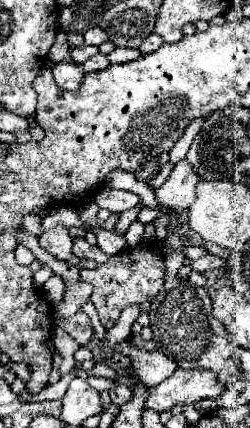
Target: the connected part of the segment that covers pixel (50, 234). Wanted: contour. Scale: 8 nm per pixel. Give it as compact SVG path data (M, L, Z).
M55 226L51 230L45 230L39 234L39 244L57 260L67 260L73 256L73 238L69 236L65 226Z

